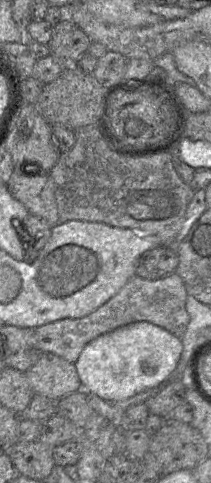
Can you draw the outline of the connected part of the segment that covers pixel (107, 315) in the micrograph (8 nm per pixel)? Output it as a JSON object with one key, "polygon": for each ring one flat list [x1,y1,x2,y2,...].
{"polygon":[[175,272,156,280,134,275,116,295,94,312,82,318,61,319,37,327,34,329,35,336,44,353,55,354,73,364,90,341,134,322,147,321,181,338,189,323,186,310,187,296,183,280]]}

